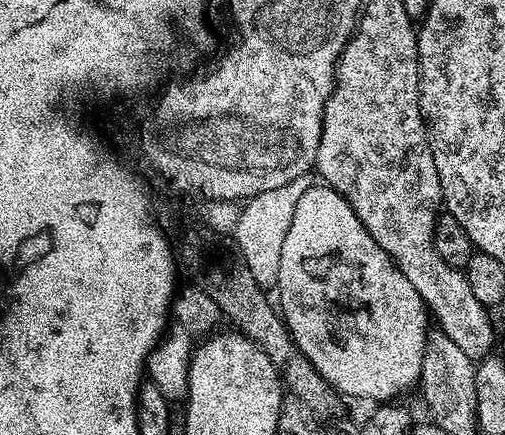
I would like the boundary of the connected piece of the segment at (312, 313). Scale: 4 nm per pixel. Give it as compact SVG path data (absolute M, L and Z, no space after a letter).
M314 183L310 189L304 191L304 195L296 203L291 226L288 227L287 234L284 235L284 245L280 250L280 267L276 293L278 293L276 301L280 306L280 313L286 322L287 328L290 329L299 351L311 361L323 379L341 394L346 397L347 395L350 397L363 397L366 401L374 401L370 403L390 403L395 399L401 398L398 397L401 393L406 393L410 388L415 388L419 384L421 361L424 359L428 332L428 325L426 325L426 321L428 322L427 307L420 299L416 287L412 287L412 283L408 283L408 279L404 279L404 275L398 270L391 257L378 246L376 239L372 239L372 235L360 223L360 219L352 211L352 207L347 203L346 198L341 197L338 192L325 183Z

